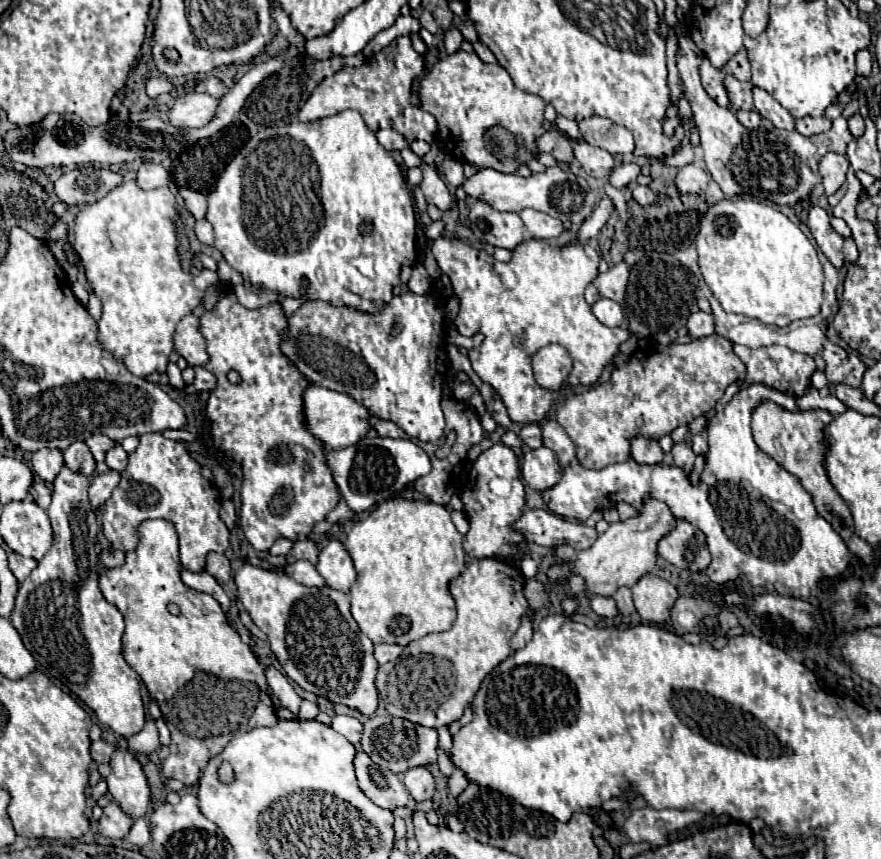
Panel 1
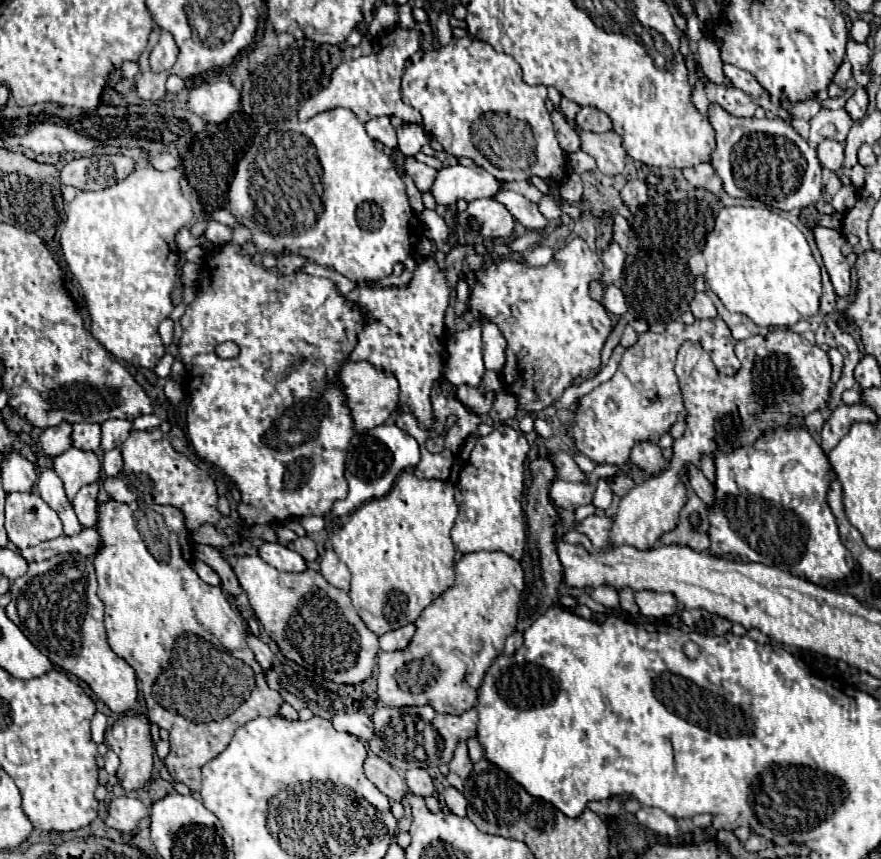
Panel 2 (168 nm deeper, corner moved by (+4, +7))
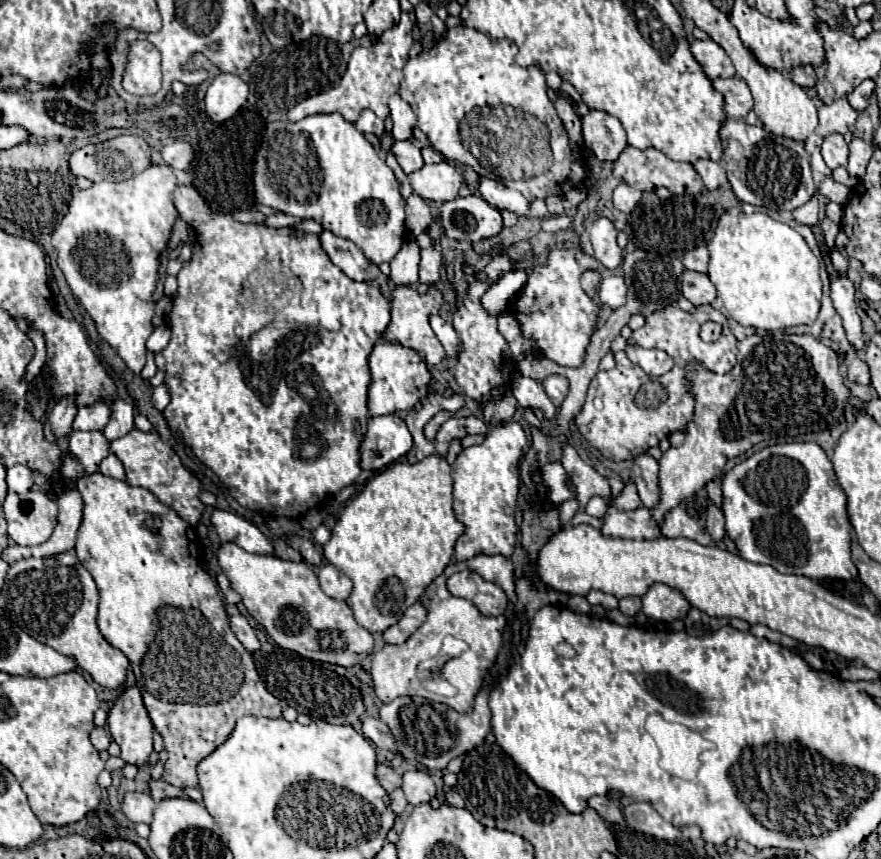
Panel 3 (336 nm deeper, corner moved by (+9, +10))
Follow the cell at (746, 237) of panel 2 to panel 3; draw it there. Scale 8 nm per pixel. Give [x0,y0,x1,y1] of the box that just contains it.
[708,212,822,341]

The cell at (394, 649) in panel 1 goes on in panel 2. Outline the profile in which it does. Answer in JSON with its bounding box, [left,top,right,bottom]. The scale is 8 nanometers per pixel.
[379,625,415,651]

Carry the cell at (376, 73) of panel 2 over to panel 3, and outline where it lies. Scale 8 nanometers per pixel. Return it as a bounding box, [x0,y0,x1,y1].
[288,12,414,122]

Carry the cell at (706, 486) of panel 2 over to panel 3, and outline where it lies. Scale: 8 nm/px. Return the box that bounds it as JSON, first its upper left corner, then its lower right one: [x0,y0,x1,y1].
[706,500,726,542]

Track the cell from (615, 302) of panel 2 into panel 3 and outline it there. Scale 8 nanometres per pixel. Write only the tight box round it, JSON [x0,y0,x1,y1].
[598,276,626,308]

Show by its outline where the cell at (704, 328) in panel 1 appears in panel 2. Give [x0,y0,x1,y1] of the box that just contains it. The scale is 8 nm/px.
[689,293,717,319]

